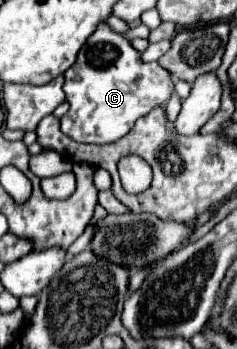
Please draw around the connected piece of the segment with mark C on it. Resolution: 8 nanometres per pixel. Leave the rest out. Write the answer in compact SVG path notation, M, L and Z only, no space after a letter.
M101 24L77 56L73 68L65 72L63 86L69 112L61 118L61 130L75 142L107 144L125 136L133 124L155 106L163 106L175 92L171 74L157 62L143 62L131 42Z

